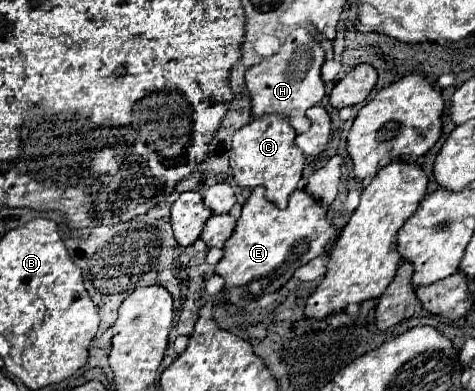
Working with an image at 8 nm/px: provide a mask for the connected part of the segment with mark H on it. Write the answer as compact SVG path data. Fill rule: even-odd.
M306 27L294 29L286 37L284 45L276 55L262 59L258 65L246 71L246 87L252 99L252 113L254 115L284 113L290 117L290 123L296 129L296 133L308 131L310 119L306 117L306 109L312 105L318 105L326 93L324 81L320 75L322 63L324 63L324 49L320 41L314 39Z

